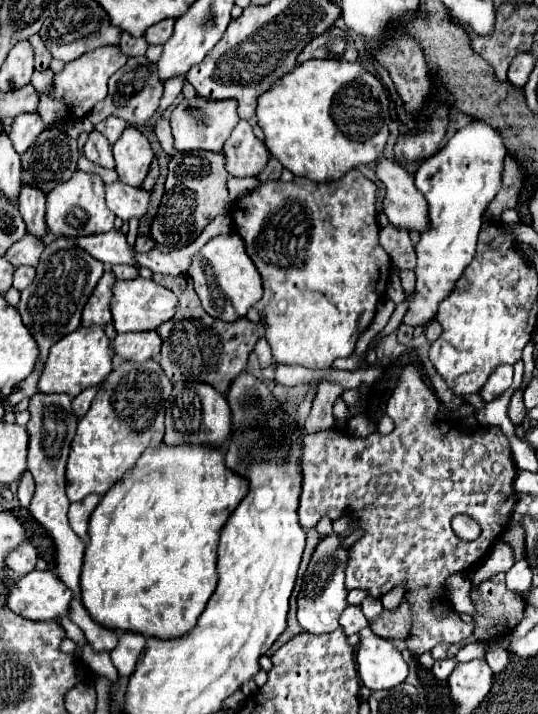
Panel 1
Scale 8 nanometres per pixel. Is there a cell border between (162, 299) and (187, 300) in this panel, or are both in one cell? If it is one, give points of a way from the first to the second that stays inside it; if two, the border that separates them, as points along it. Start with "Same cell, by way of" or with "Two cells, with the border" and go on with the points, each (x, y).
Two cells, with the border (152, 279), (166, 287), (166, 289), (173, 291), (178, 300), (176, 314), (167, 323), (162, 323), (156, 330)

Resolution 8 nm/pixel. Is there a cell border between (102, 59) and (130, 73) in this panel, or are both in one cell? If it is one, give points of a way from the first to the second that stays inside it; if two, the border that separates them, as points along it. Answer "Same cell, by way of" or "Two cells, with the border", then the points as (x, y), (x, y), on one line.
Two cells, with the border (87, 117), (89, 112), (106, 98), (110, 77), (116, 71), (119, 71), (129, 58)

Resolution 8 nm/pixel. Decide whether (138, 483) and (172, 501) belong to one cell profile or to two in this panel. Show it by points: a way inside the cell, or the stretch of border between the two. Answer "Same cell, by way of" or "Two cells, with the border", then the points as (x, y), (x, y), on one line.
Same cell, by way of (155, 489)

